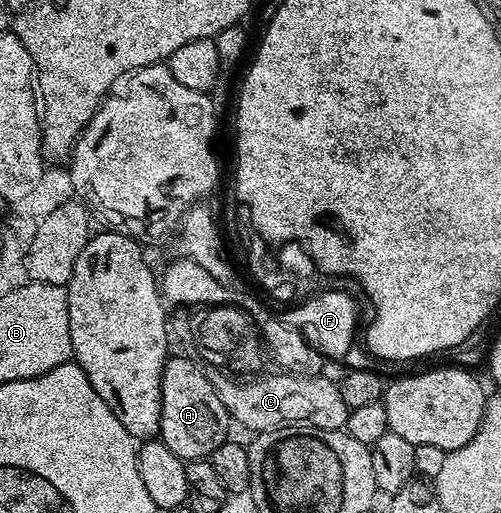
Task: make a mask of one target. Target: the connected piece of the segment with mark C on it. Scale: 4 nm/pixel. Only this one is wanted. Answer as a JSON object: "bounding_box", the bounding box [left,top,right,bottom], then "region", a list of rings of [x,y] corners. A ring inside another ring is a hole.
{"bounding_box":[214,374,349,434],"region":[[[321,374],[318,376],[263,375],[239,378],[243,380],[234,380],[231,376],[214,377],[217,394],[221,402],[225,402],[225,410],[238,427],[240,424],[241,427],[248,428],[251,434],[258,434],[296,426],[339,430],[346,425],[349,409],[345,406],[345,398],[341,398],[341,390],[336,381],[326,380]]]}

